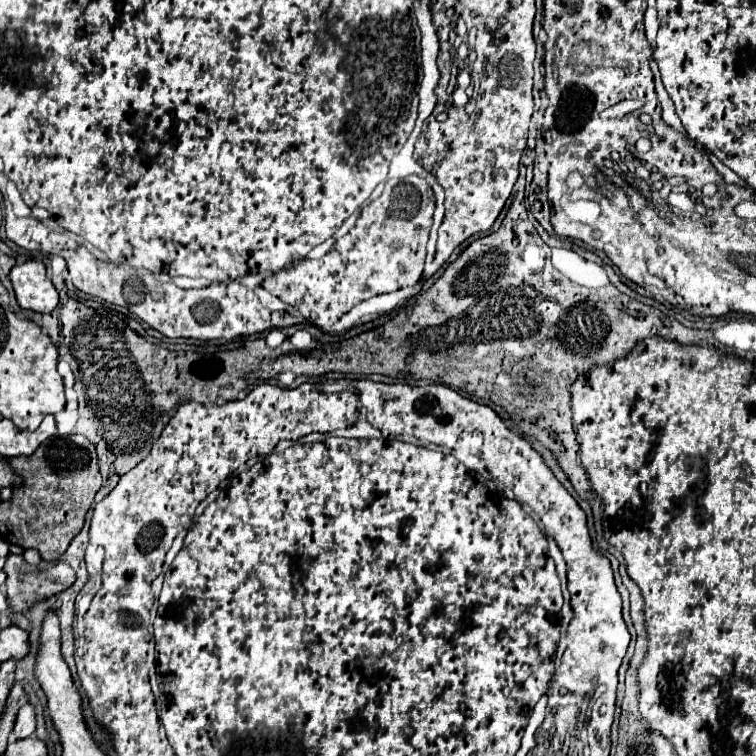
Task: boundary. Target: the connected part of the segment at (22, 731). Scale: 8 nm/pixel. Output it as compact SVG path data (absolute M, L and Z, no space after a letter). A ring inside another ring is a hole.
M32 705L20 707L20 713L16 715L14 729L12 729L12 739L24 739L30 737L36 729L36 713Z

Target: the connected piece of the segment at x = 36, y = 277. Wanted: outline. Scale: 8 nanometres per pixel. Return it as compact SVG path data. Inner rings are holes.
M26 261L14 265L10 271L10 281L14 287L16 301L22 309L36 313L52 313L58 305L58 291L46 277L46 267L42 261Z

